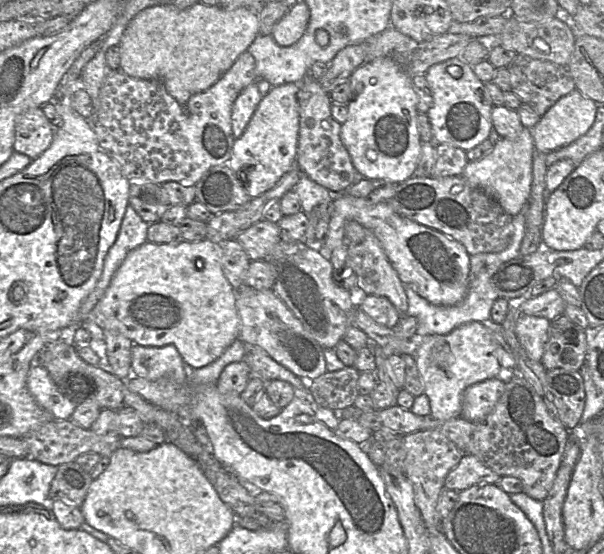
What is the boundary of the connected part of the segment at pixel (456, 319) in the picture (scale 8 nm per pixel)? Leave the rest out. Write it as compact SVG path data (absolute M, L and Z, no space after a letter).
M528 203L513 217L514 233L511 243L506 249L500 252L485 252L470 255L469 289L466 297L460 303L449 306L433 304L417 294L412 288L405 288L408 300L408 308L405 315L413 316L418 320L416 334L419 336L445 335L465 323L471 321L483 323L491 319L491 308L499 298L493 285L492 277L500 265L521 256L520 246L526 231L525 214L527 210Z

